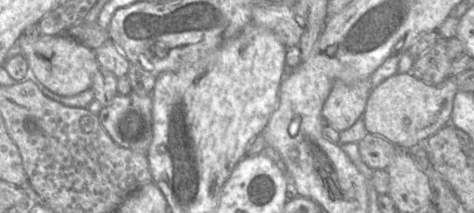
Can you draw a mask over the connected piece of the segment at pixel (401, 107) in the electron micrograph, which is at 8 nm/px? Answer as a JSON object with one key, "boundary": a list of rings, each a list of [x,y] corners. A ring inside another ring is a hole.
{"boundary":[[[396,73],[373,87],[363,113],[368,133],[380,135],[401,150],[414,149],[419,143],[450,123],[453,100],[458,88],[456,77],[437,85],[427,84],[410,73]]]}

